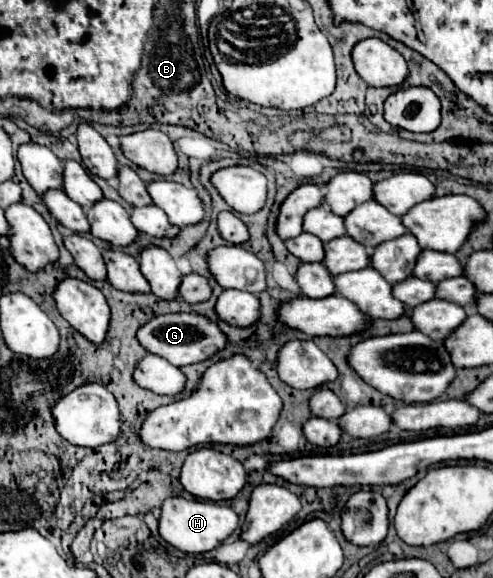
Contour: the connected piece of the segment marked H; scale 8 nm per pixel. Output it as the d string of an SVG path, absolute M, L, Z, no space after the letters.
M169 497L163 501L161 517L159 517L159 535L173 547L177 547L183 553L205 553L215 549L223 539L227 539L239 523L237 513L231 511L231 507L225 507L225 503L211 503L211 501L187 501L183 497Z

